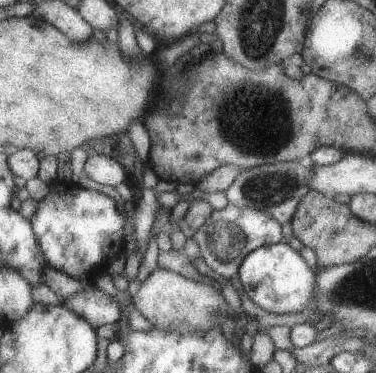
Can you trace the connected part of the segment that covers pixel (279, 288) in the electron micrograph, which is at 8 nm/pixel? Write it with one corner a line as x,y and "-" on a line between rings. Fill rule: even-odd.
281,240
271,246
253,249
253,252
244,256
239,268
239,280
247,296
263,310
273,314
291,314
291,312
304,312
305,308
316,300
317,282
313,269
300,252

